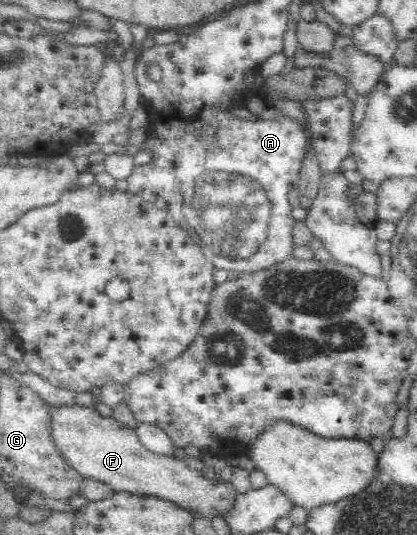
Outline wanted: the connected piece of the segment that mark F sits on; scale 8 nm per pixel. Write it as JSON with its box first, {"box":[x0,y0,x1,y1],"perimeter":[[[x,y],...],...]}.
{"box":[49,404,236,519],"perimeter":[[[61,404],[49,407],[52,411],[52,441],[65,462],[83,478],[105,483],[115,492],[129,492],[157,496],[200,513],[206,519],[214,515],[228,515],[235,503],[236,489],[230,481],[207,482],[199,472],[185,466],[183,460],[173,456],[158,455],[144,448],[134,429],[124,426],[113,417],[102,417],[94,406]]]}

